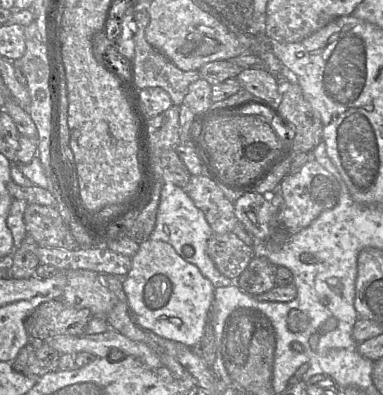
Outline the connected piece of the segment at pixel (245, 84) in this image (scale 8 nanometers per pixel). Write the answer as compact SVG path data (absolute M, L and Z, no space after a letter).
M264 68L244 69L236 78L241 87L252 94L252 98L279 105L281 84Z

